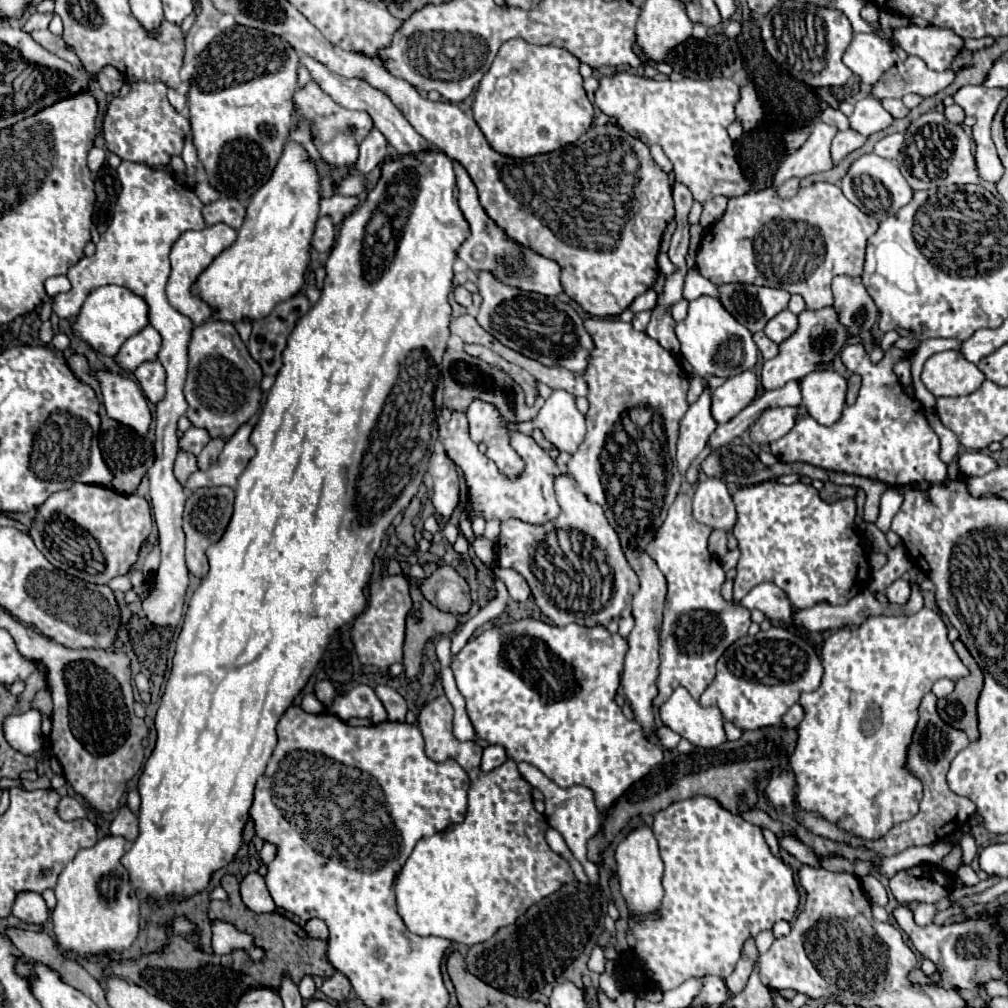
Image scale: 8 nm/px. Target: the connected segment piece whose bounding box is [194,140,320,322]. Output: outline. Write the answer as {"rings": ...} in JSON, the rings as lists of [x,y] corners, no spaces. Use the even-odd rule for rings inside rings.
{"rings":[[[288,140],[270,180],[250,198],[236,242],[214,258],[194,284],[194,292],[218,310],[214,318],[228,322],[242,318],[258,320],[270,314],[278,302],[300,292],[310,262],[310,240],[318,220],[318,204],[320,176],[316,164],[302,144]]]}

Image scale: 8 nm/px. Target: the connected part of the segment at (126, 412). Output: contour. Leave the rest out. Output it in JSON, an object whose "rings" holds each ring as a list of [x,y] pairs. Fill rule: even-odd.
{"rings":[[[104,368],[90,370],[90,374],[100,382],[108,416],[134,428],[138,434],[144,434],[152,416],[140,386],[130,376],[122,376]]]}

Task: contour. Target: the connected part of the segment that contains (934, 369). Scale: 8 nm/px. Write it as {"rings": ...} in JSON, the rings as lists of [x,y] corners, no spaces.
{"rings":[[[956,350],[932,354],[926,360],[920,378],[936,398],[968,396],[974,390],[978,390],[978,386],[982,386],[982,382],[986,380],[986,376],[978,370],[978,366],[968,362]]]}

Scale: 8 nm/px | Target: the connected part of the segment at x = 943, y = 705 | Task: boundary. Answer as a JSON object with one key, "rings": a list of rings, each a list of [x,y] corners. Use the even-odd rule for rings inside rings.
{"rings":[[[956,640],[954,648],[960,656],[960,660],[968,666],[970,676],[960,678],[956,682],[956,688],[950,696],[946,696],[944,700],[938,700],[938,714],[944,718],[946,724],[964,730],[968,734],[968,738],[974,742],[978,740],[978,720],[976,720],[976,702],[978,696],[982,692],[982,672],[976,664],[976,660],[970,656],[970,652],[966,650],[966,646]]]}

